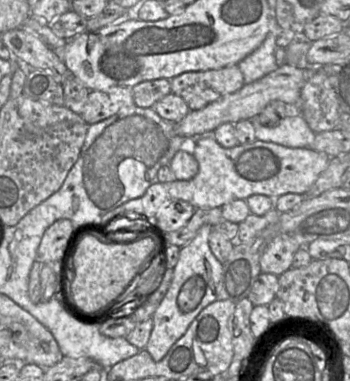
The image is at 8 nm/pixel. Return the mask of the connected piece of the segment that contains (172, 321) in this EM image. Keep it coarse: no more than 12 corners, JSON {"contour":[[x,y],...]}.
{"contour":[[210,225],[180,249],[145,348],[165,357],[217,300]]}

